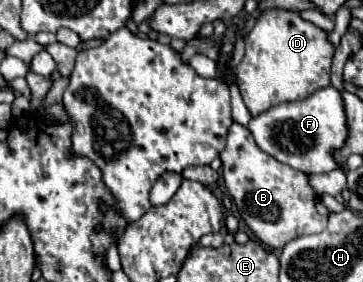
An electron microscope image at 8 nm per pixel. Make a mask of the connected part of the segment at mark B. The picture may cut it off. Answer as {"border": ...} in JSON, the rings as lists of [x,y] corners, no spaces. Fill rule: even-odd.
{"border":[[[237,122],[231,124],[227,146],[221,152],[221,162],[225,188],[241,218],[255,238],[271,250],[281,250],[289,240],[303,234],[317,234],[327,226],[327,216],[321,216],[315,208],[317,194],[307,182],[307,174],[273,160],[267,152],[261,152],[245,126]]]}

